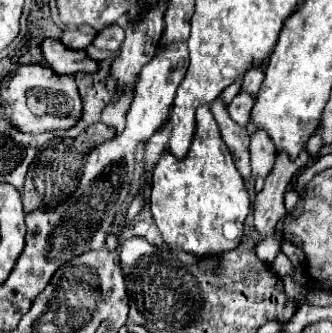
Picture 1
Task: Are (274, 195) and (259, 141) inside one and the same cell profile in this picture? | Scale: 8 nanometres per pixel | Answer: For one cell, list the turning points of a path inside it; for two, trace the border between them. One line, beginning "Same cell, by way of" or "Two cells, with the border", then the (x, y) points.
Two cells, with the border (265, 179), (270, 175), (270, 172), (274, 167), (277, 153)

